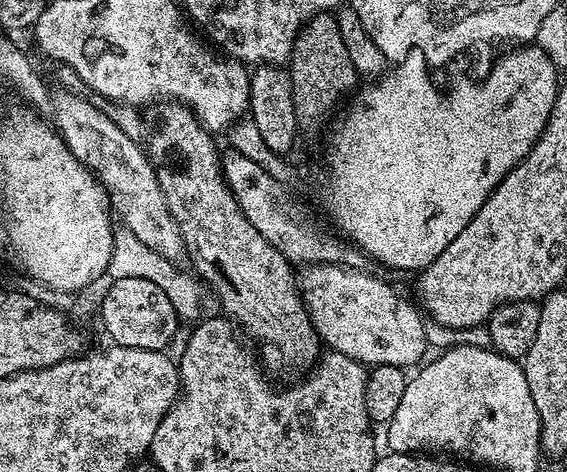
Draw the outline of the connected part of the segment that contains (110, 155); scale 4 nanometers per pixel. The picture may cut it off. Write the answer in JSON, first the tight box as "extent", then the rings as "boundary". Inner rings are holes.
{"extent":[50,90,185,264],"boundary":[[[55,90],[51,95],[50,117],[59,118],[58,133],[73,156],[81,164],[85,164],[92,170],[95,177],[99,179],[101,185],[107,189],[107,197],[111,200],[112,211],[121,221],[122,229],[128,230],[141,240],[146,247],[151,248],[153,252],[159,253],[165,260],[174,264],[184,261],[185,251],[181,232],[177,232],[177,224],[169,212],[169,204],[165,204],[165,192],[161,192],[161,184],[157,180],[154,161],[145,153],[144,147],[134,138],[123,131],[122,125],[118,121],[114,122],[103,110],[98,110],[91,102],[86,102],[79,94],[74,94],[71,90]]]}

